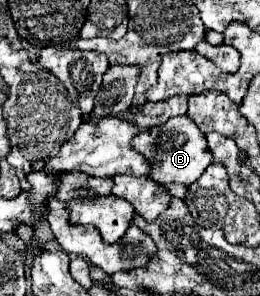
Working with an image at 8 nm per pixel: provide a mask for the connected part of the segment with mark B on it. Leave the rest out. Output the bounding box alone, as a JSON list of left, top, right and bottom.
[133,115,213,185]

